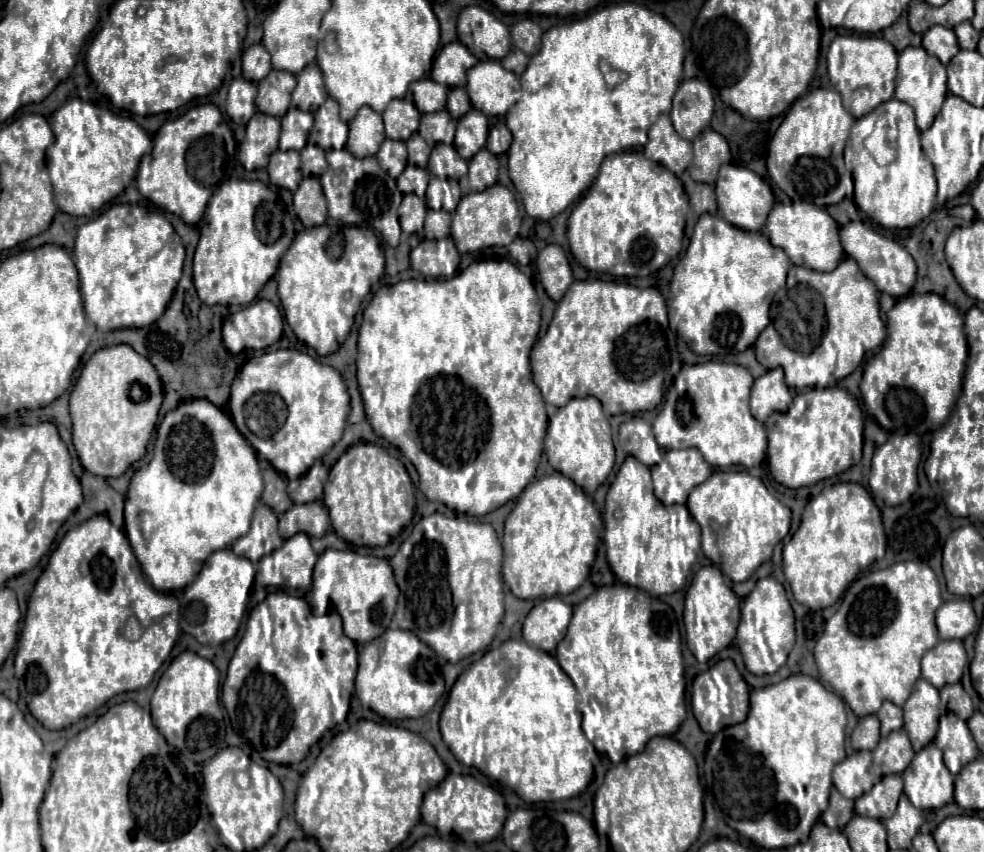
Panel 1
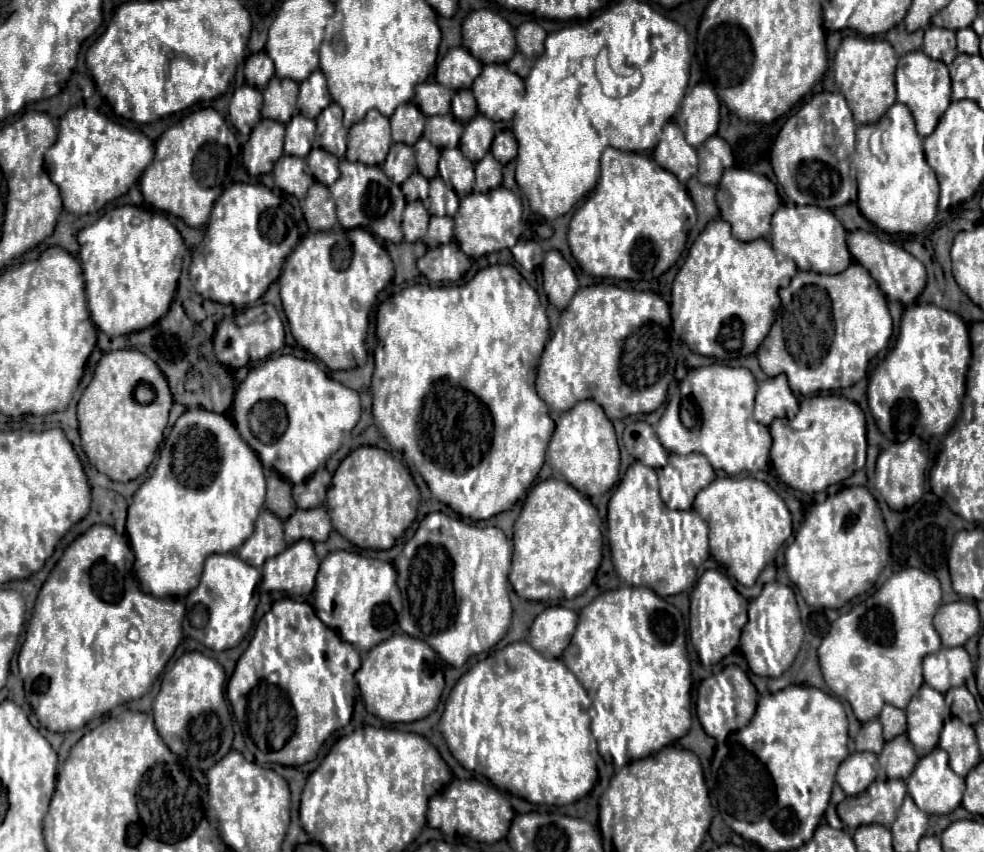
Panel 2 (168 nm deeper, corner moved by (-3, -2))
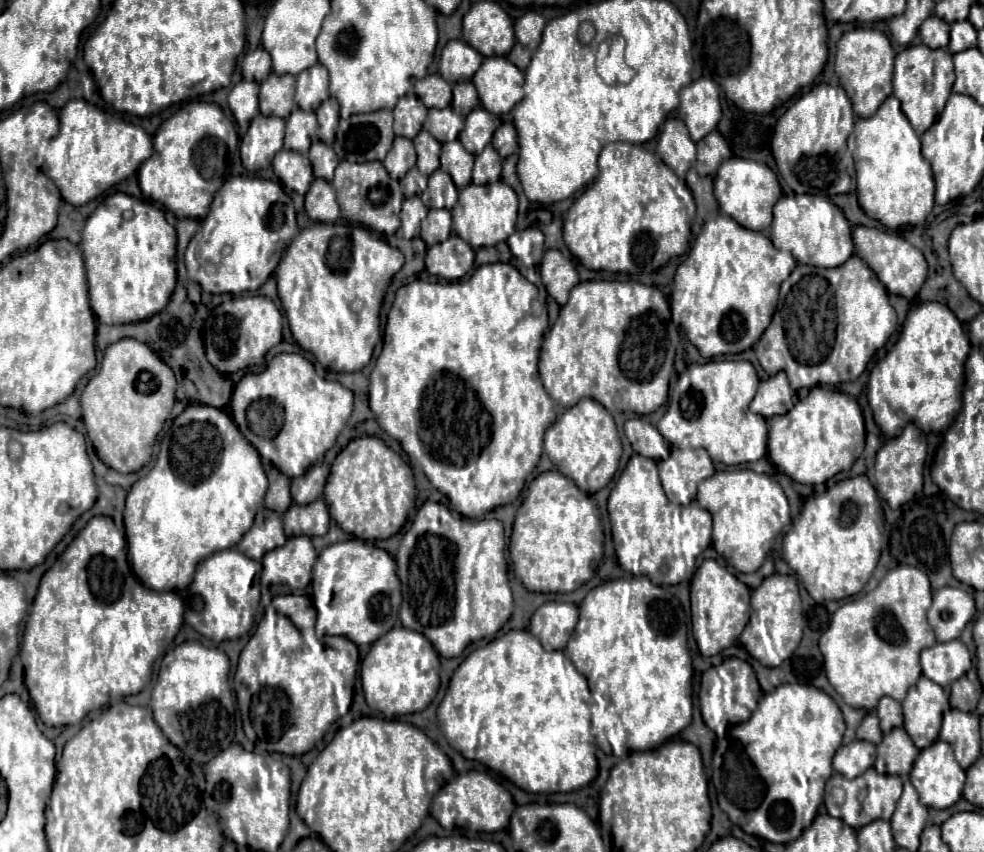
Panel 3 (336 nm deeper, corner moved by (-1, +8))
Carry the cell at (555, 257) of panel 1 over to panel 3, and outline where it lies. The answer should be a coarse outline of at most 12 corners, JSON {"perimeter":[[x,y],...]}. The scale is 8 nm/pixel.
{"perimeter":[[547,250],[541,278],[551,298],[563,306],[579,282],[571,260]]}

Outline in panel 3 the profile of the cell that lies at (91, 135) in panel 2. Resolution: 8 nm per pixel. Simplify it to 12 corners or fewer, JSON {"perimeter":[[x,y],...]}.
{"perimeter":[[82,99],[41,170],[83,206],[133,176],[152,138]]}

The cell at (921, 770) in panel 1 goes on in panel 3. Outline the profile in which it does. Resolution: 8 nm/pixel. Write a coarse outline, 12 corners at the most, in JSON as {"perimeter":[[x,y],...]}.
{"perimeter":[[937,740],[919,752],[909,780],[925,806],[961,798],[965,770]]}

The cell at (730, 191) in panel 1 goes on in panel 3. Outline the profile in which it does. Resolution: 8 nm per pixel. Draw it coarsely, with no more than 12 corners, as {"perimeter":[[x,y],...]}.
{"perimeter":[[729,158],[715,176],[721,212],[767,230],[781,186],[767,164]]}

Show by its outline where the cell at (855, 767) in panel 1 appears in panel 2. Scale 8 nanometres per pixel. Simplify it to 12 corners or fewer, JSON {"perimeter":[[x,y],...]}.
{"perimeter":[[855,752],[837,770],[847,796],[865,792],[877,776],[877,756]]}

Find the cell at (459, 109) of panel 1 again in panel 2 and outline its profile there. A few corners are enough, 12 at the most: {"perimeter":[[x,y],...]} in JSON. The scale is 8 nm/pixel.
{"perimeter":[[471,90],[455,92],[451,114],[463,124],[477,114]]}

